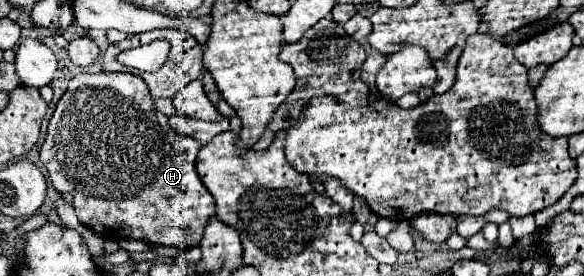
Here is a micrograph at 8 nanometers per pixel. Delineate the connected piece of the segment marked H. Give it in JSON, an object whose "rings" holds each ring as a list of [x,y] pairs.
{"rings":[[[101,71],[101,73],[79,73],[69,81],[69,87],[63,93],[63,97],[59,99],[59,103],[53,111],[53,117],[49,121],[47,137],[45,137],[45,143],[41,147],[41,161],[49,171],[51,185],[59,193],[73,193],[75,195],[73,209],[75,209],[79,221],[85,223],[89,229],[93,229],[97,235],[111,239],[111,233],[113,233],[115,239],[125,237],[125,239],[139,239],[139,241],[145,241],[145,243],[151,243],[151,245],[175,245],[181,251],[185,251],[185,249],[199,245],[209,217],[215,215],[215,199],[205,189],[205,185],[201,183],[201,179],[195,171],[195,159],[197,159],[199,149],[201,149],[201,145],[197,141],[193,141],[193,137],[177,135],[177,133],[173,133],[173,129],[169,129],[167,117],[153,107],[153,99],[151,99],[149,89],[147,89],[147,85],[141,77],[131,75],[131,73],[105,73],[105,71]]]}

